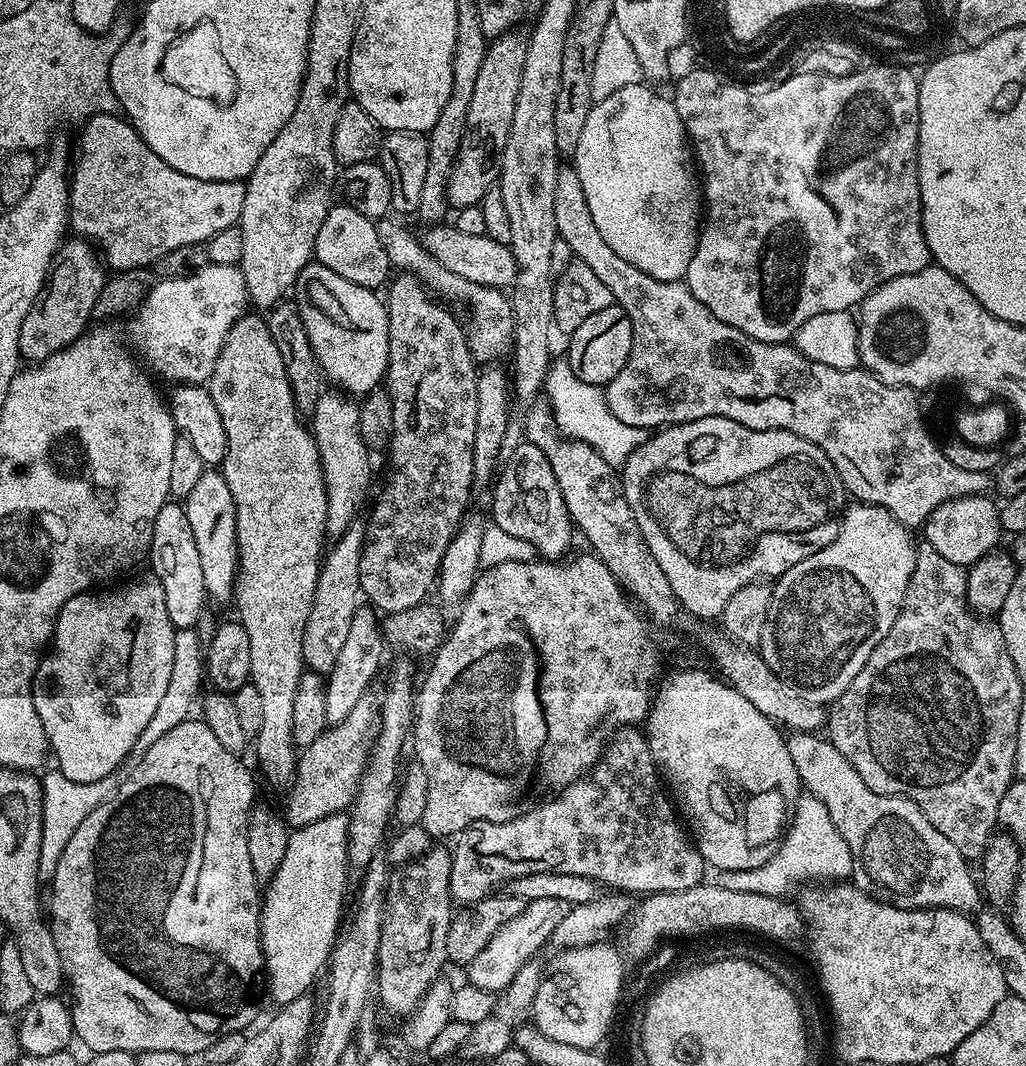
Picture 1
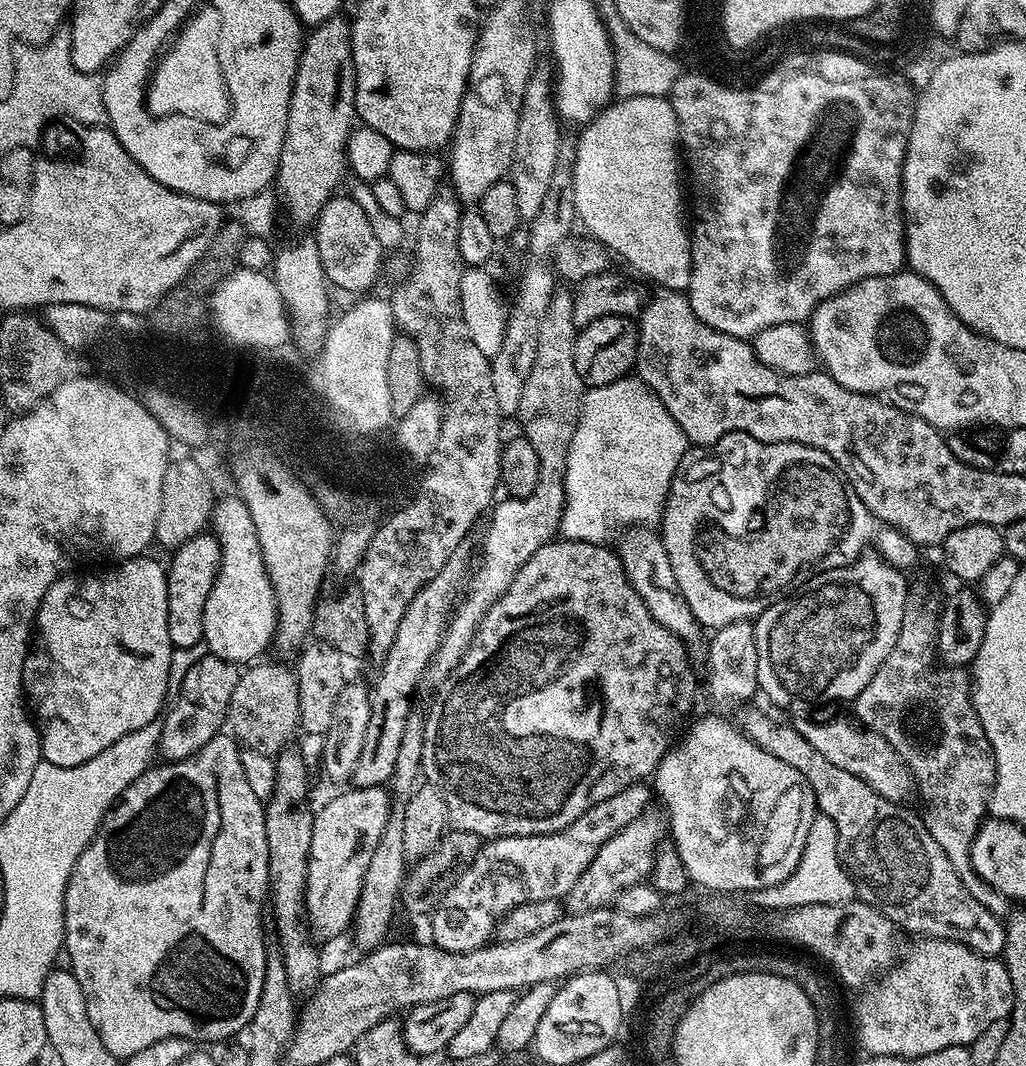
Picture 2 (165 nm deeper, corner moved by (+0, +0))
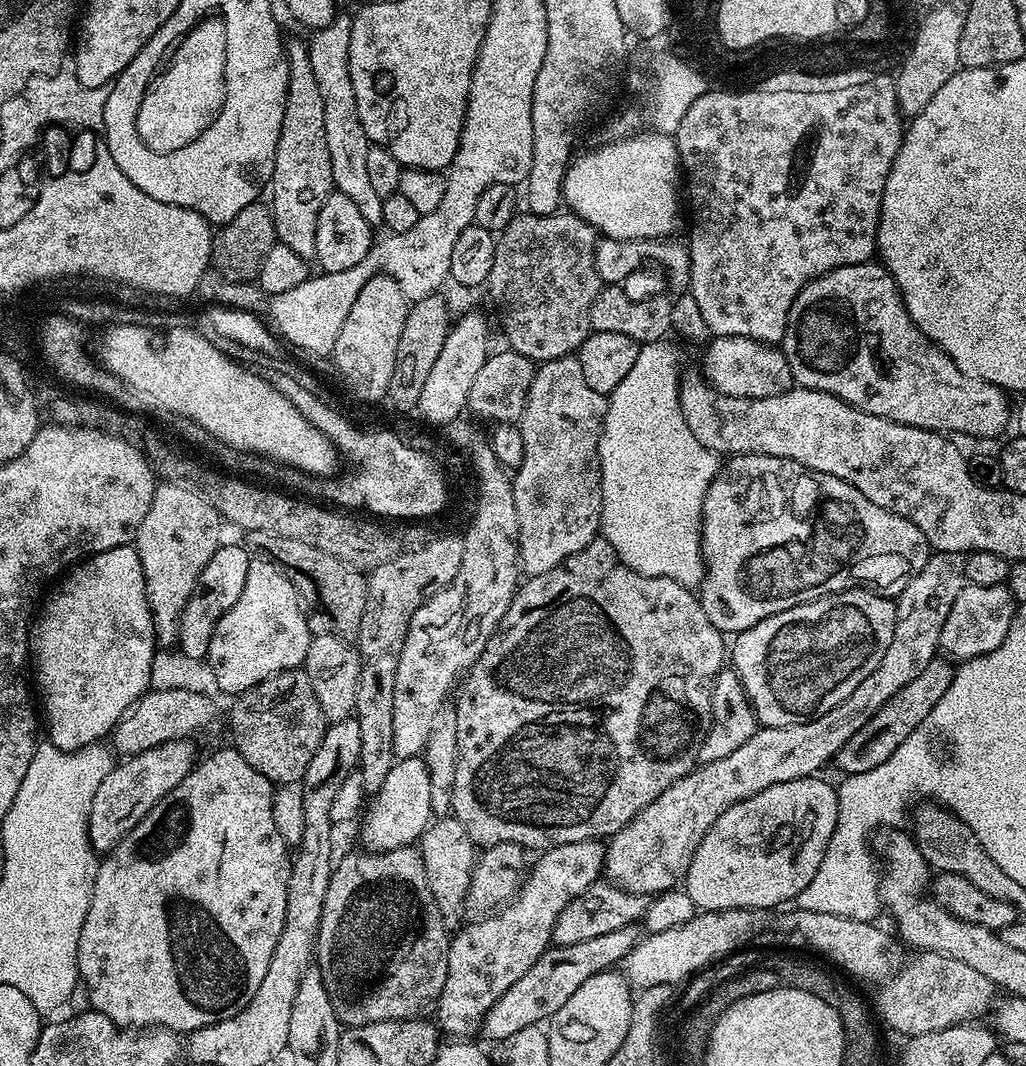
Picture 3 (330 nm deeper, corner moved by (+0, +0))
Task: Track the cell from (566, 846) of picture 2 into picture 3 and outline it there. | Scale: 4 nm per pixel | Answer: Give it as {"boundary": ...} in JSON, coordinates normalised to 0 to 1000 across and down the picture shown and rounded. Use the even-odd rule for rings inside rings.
{"boundary":[[[581,786],[544,792],[527,798],[500,843],[482,857],[456,865],[460,867],[449,870],[440,879],[435,925],[431,925],[423,949],[430,969],[437,971],[438,968],[441,974],[460,974],[463,968],[465,971],[469,967],[478,944],[481,944],[538,886],[544,857],[548,857],[558,842],[586,825],[590,798],[590,793]]]}

